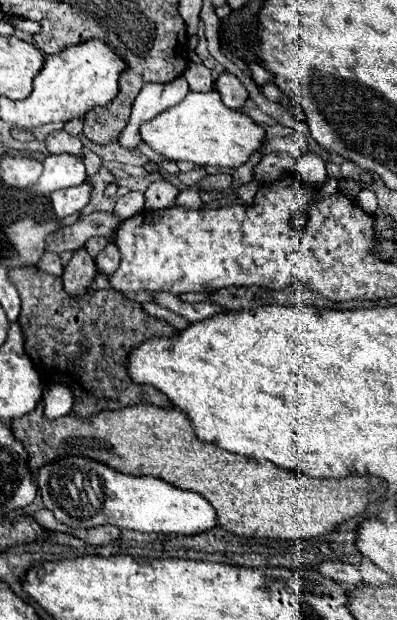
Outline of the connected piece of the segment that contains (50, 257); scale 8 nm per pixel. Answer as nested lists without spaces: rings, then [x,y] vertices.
[[[44,252],[42,256],[42,270],[48,272],[48,274],[54,274],[54,276],[62,276],[62,262],[60,262],[60,256],[54,254],[54,252]]]

